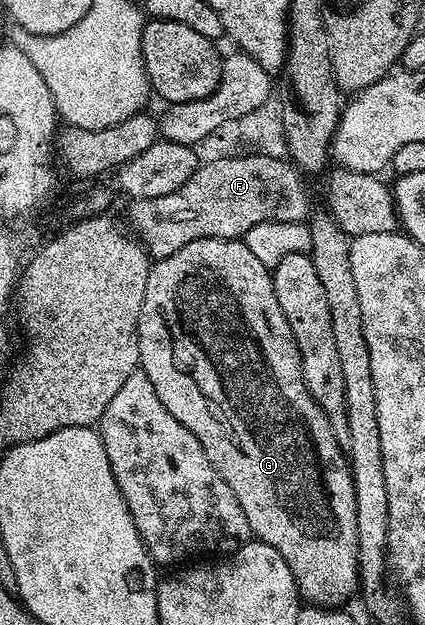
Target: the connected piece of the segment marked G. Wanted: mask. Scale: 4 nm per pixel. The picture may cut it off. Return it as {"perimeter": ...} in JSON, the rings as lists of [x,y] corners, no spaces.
{"perimeter":[[[243,238],[239,239],[199,239],[198,241],[190,241],[190,245],[182,245],[182,249],[178,249],[178,253],[170,253],[170,257],[155,260],[149,266],[148,276],[146,277],[146,297],[142,297],[142,313],[138,321],[138,345],[140,346],[140,366],[139,370],[146,373],[146,377],[150,377],[150,385],[154,385],[154,393],[158,393],[158,401],[162,401],[162,405],[166,405],[166,409],[174,416],[178,417],[178,421],[182,421],[182,425],[186,425],[186,429],[190,429],[190,433],[194,433],[194,437],[198,437],[198,441],[202,445],[202,449],[206,453],[206,457],[210,457],[210,461],[214,465],[214,469],[218,469],[218,473],[222,477],[222,481],[226,481],[226,485],[230,485],[230,489],[234,489],[234,497],[238,497],[238,505],[242,505],[242,513],[246,513],[246,521],[250,521],[250,529],[253,536],[259,542],[270,545],[274,549],[278,549],[278,553],[282,553],[282,561],[286,561],[286,565],[290,567],[290,573],[296,582],[296,589],[300,592],[300,598],[305,604],[316,608],[336,609],[351,597],[357,594],[360,586],[360,566],[358,565],[358,521],[356,520],[356,506],[354,505],[354,485],[352,484],[352,469],[348,466],[345,452],[342,450],[342,443],[338,440],[337,432],[332,430],[330,421],[326,417],[326,413],[314,401],[314,397],[306,389],[304,378],[302,377],[302,365],[300,364],[300,354],[298,353],[298,345],[294,341],[294,333],[290,333],[290,325],[286,325],[286,313],[282,313],[282,305],[278,305],[278,297],[274,293],[274,281],[270,268],[262,265],[262,261],[258,261],[258,257],[254,257],[254,253],[250,253],[250,249],[245,245]]]}

